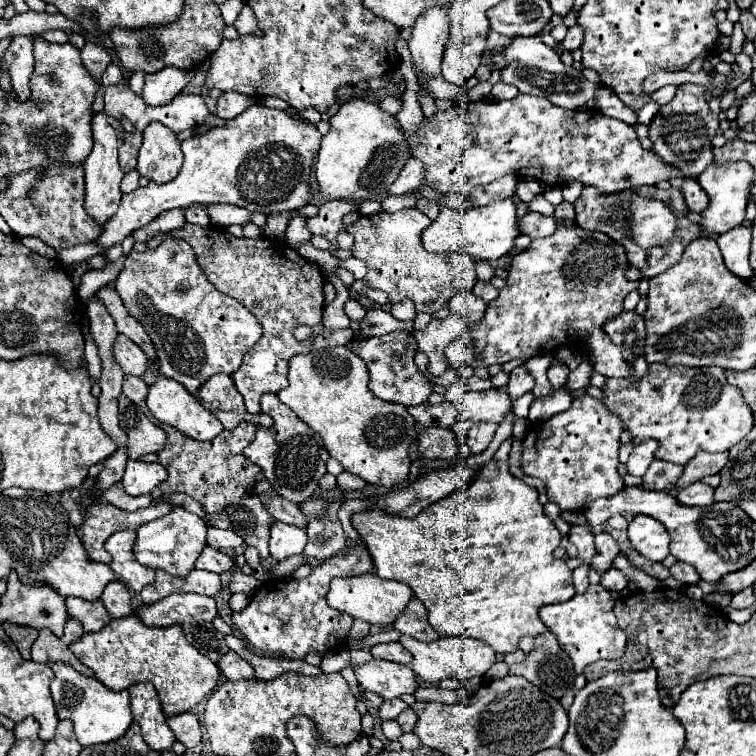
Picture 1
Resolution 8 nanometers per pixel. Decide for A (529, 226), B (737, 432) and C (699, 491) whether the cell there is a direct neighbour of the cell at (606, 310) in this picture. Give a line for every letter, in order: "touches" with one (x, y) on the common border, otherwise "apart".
A: touches (548, 235)
B: touches (618, 377)
C: apart

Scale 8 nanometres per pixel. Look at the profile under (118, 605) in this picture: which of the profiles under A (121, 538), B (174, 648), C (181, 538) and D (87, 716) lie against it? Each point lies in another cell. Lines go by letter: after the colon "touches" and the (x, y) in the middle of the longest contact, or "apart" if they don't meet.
A: touches (127, 586)
B: touches (122, 617)
C: apart
D: apart

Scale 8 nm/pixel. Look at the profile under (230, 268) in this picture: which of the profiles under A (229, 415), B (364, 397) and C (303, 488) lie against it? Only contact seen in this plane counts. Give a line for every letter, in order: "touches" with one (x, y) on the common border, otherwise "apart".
A: touches (242, 397)
B: touches (288, 369)
C: touches (262, 395)

